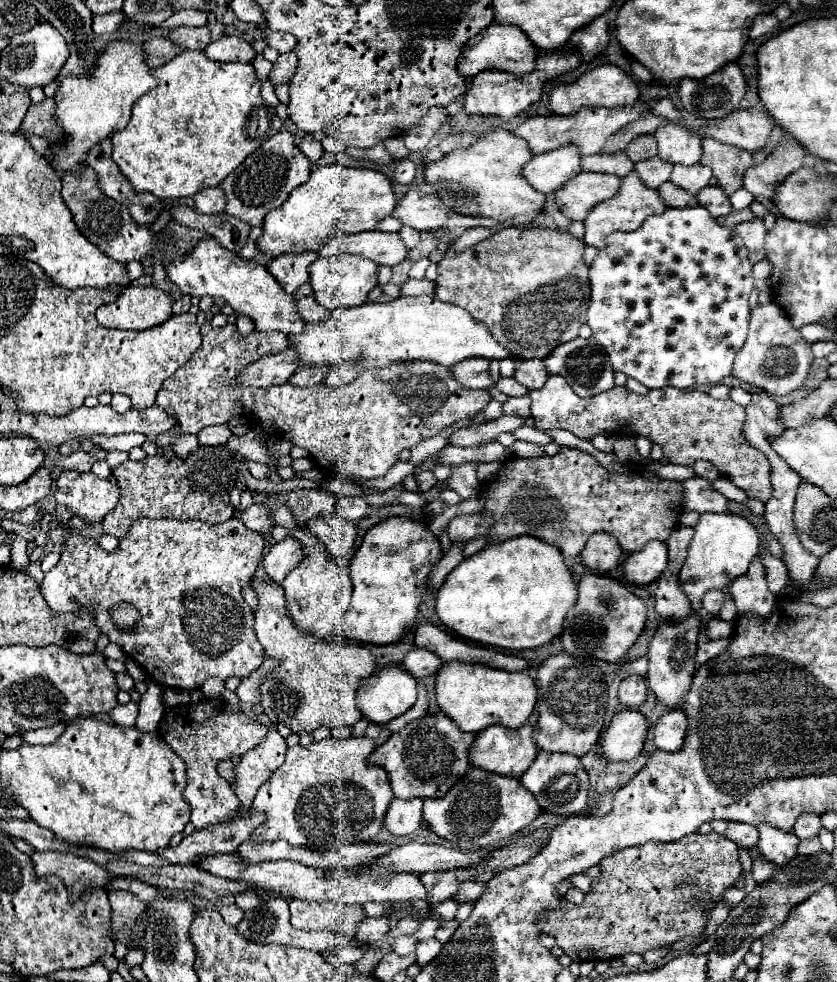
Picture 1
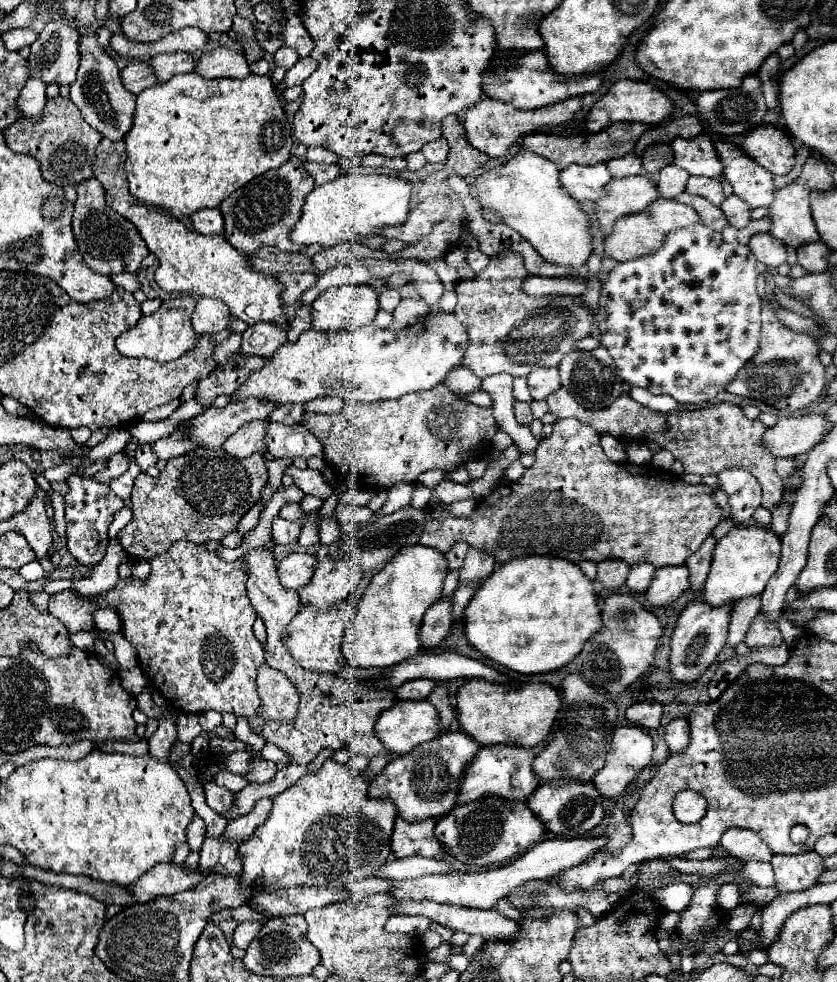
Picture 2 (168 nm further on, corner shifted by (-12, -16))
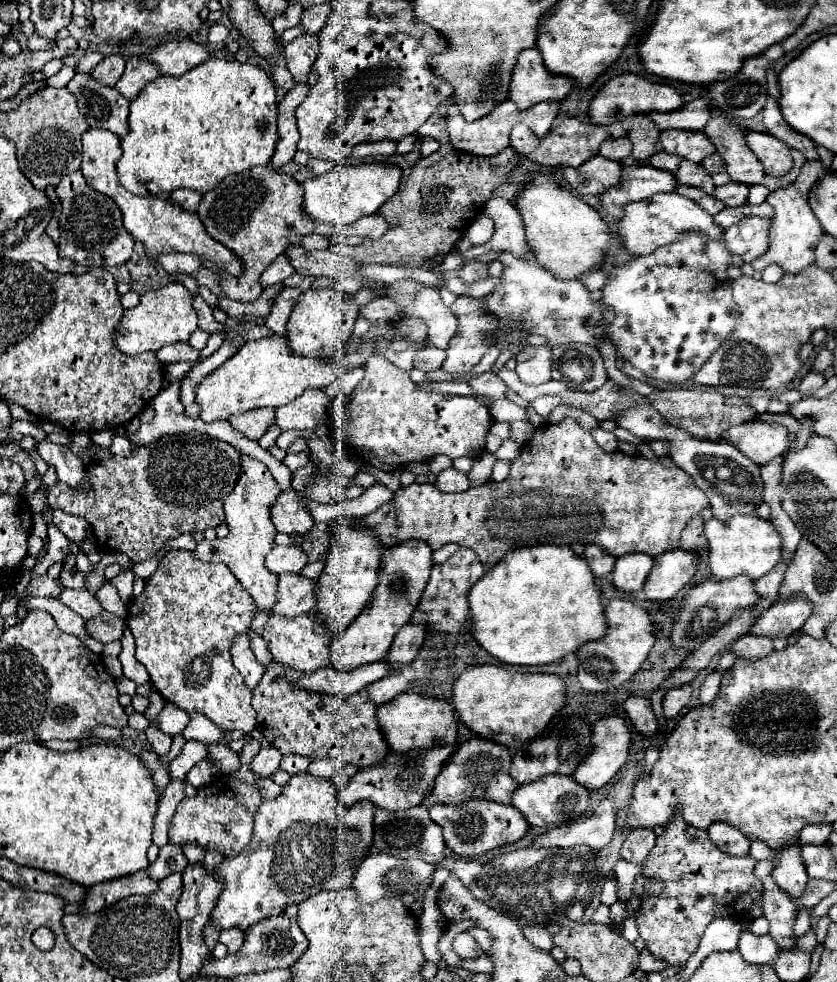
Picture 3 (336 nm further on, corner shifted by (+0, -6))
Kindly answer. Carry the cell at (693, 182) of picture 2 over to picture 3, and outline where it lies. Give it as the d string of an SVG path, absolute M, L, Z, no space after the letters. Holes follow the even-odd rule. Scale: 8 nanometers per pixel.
M682 160L680 168L678 168L678 172L676 172L676 180L678 180L680 184L696 186L696 188L704 190L706 194L714 194L714 182L712 182L710 174L708 174L700 164Z

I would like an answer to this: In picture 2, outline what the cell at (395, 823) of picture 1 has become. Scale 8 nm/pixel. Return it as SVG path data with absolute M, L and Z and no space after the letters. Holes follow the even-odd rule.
M398 818L394 824L394 834L390 844L394 856L396 858L406 858L414 854L428 858L440 856L444 852L444 846L434 836L434 826L436 826L434 818L422 822L406 822Z

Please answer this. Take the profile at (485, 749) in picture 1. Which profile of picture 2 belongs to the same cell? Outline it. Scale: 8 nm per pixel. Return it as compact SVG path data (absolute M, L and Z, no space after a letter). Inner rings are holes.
M482 746L474 756L472 764L464 772L464 780L460 784L458 804L466 804L484 796L498 796L504 800L526 800L532 790L538 788L540 780L532 774L534 752L520 746Z

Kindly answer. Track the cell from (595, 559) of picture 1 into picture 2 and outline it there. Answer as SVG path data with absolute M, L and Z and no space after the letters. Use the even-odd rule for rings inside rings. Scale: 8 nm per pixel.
M602 560L598 564L596 580L608 590L618 590L626 582L628 572L630 572L630 566L624 564L622 560Z

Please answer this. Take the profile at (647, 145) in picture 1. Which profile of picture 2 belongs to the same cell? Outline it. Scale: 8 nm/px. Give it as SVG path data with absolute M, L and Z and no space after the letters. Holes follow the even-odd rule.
M652 144L642 152L642 166L648 174L656 174L668 164L672 164L672 148L668 144Z

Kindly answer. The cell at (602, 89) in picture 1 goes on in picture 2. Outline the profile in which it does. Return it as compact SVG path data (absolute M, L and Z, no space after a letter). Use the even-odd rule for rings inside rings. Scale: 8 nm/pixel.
M618 80L606 96L602 96L588 114L588 132L602 132L614 122L642 122L642 124L658 124L674 112L674 102L664 96L658 88L648 82L634 80Z

